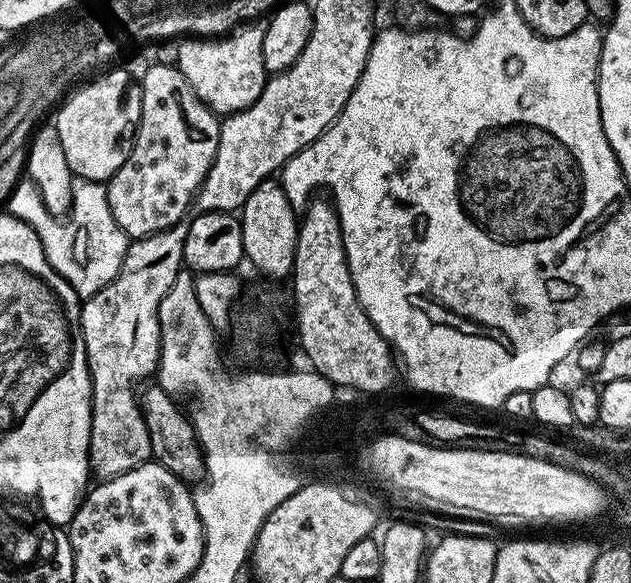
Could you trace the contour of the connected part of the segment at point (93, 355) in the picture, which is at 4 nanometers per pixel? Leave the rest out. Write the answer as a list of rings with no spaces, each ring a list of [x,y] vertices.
[[[181,222],[167,231],[158,231],[156,235],[130,240],[115,280],[101,288],[96,295],[86,296],[82,300],[79,324],[91,374],[91,475],[96,480],[112,479],[121,473],[129,473],[129,469],[140,467],[152,458],[149,429],[145,425],[143,408],[137,398],[137,388],[147,381],[142,379],[150,375],[152,378],[159,370],[159,306],[165,293],[169,293],[173,281],[184,270],[183,242],[186,236],[187,223]]]

